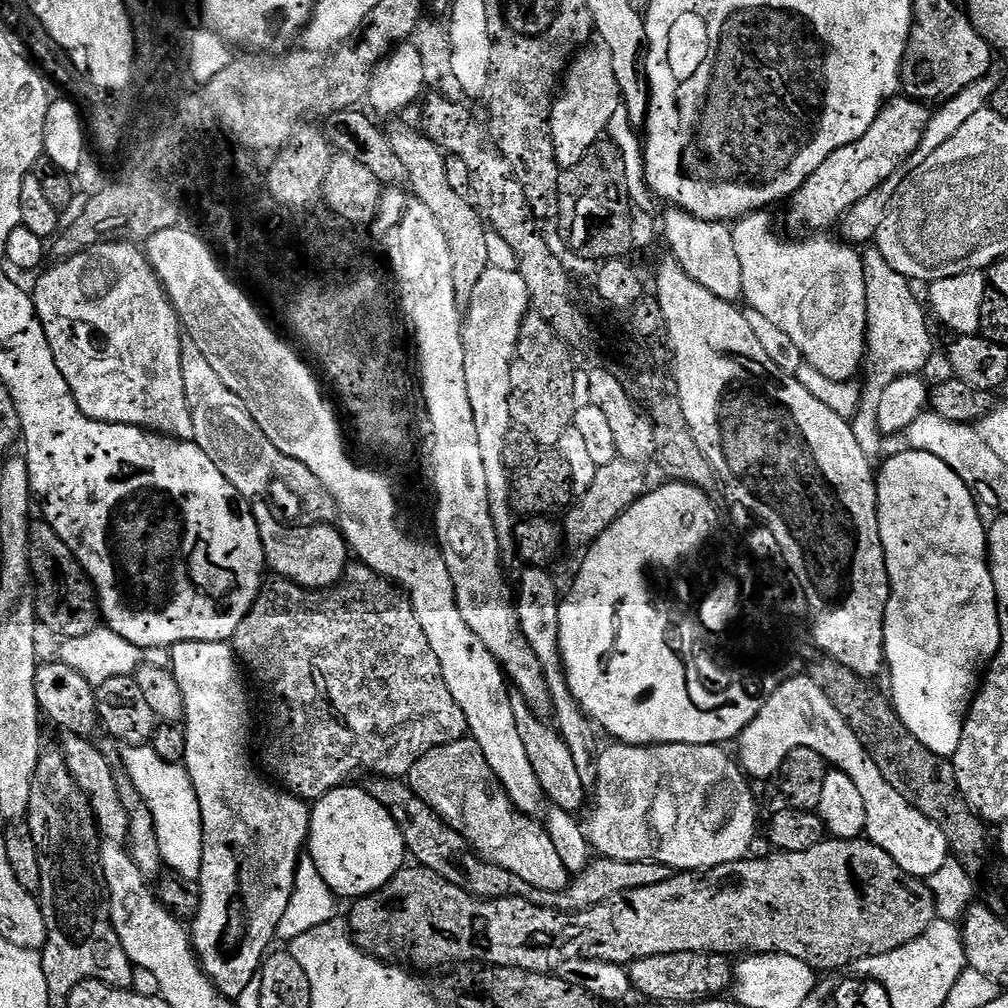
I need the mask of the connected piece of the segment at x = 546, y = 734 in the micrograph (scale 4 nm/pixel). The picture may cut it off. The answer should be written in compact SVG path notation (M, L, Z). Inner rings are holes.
M518 694L512 697L514 722L518 722L518 734L526 745L526 758L530 758L530 766L534 766L534 774L538 774L539 785L545 797L557 808L564 812L577 813L583 804L585 807L588 792L582 786L581 778L574 766L573 755L566 746L560 733L547 719L541 718L533 712L532 707Z

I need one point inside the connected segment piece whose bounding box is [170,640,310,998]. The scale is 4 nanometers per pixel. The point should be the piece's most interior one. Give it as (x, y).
(252, 835)

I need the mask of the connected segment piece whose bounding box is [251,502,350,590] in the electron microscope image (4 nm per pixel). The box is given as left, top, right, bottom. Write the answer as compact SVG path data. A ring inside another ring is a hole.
M266 502L251 505L258 526L260 541L264 547L267 567L272 568L277 577L292 580L298 586L313 590L327 590L336 587L344 577L344 569L350 563L350 549L339 527L332 524L309 523L308 528L287 528L280 524L278 517ZM349 556L349 557L348 557Z

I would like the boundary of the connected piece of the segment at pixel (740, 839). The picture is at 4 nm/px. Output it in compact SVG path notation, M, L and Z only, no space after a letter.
M616 742L611 746L601 751L598 782L590 800L592 817L588 824L586 820L588 842L601 857L622 862L652 861L673 870L682 865L683 871L695 872L743 860L751 853L748 851L756 840L756 800L739 763L733 757L731 760L721 745L637 746Z

